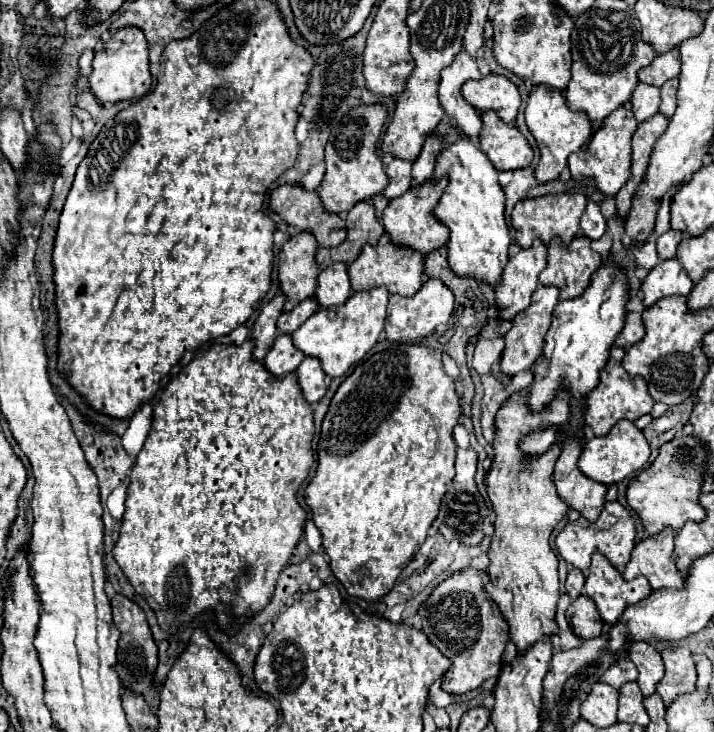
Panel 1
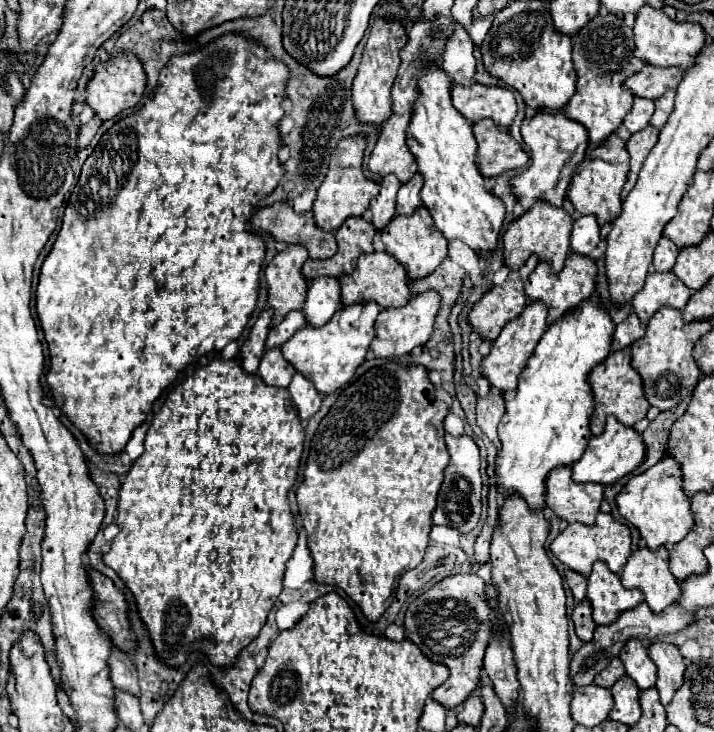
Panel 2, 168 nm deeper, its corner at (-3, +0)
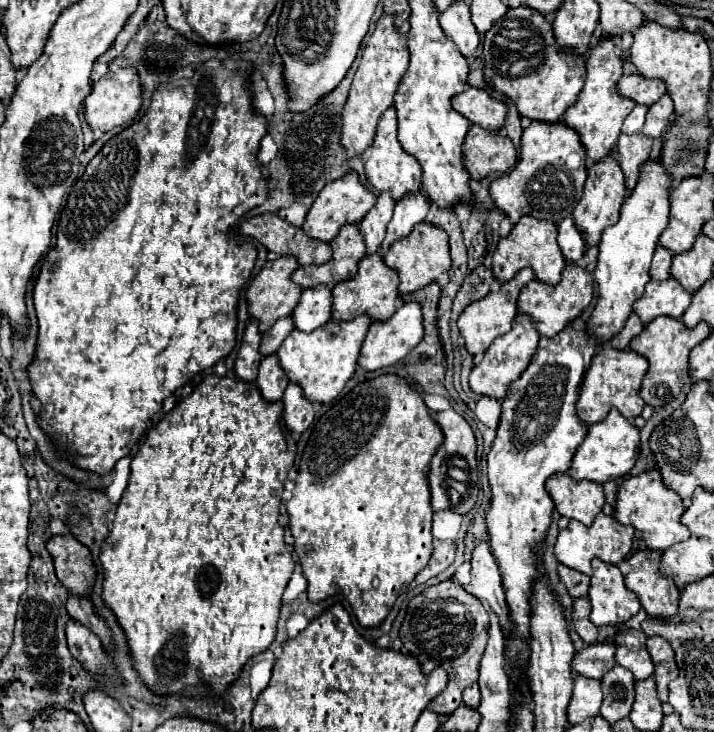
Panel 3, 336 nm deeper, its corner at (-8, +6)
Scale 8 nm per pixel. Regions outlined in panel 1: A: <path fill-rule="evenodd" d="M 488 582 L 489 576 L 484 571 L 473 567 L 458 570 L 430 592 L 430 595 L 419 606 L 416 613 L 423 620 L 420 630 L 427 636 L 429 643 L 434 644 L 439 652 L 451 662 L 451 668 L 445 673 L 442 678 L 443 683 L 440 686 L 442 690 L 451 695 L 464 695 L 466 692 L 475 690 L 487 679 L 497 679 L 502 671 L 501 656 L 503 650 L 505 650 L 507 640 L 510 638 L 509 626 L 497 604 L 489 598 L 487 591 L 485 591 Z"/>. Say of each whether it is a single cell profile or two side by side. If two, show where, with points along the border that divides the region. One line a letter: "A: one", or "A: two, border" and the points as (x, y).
A: one

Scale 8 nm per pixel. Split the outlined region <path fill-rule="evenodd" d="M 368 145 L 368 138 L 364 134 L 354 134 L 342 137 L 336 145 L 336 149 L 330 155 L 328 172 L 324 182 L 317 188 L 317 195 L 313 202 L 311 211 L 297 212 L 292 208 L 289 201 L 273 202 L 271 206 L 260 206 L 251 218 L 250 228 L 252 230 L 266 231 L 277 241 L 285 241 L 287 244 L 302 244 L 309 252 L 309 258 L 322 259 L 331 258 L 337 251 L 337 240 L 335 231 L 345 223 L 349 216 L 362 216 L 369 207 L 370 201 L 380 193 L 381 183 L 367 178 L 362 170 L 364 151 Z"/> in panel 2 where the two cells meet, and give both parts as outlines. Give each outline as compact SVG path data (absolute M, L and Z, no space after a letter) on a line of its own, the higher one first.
M364 134L342 137L330 155L326 178L317 188L317 195L311 208L316 225L326 232L338 230L349 216L362 216L370 201L380 193L381 183L367 178L362 170L366 145L368 138Z
M289 201L273 202L271 206L260 206L251 218L250 228L252 230L266 231L277 241L285 241L287 244L302 244L309 252L309 258L322 259L331 258L337 251L337 240L335 232L326 232L316 225L312 211L297 212L292 208Z

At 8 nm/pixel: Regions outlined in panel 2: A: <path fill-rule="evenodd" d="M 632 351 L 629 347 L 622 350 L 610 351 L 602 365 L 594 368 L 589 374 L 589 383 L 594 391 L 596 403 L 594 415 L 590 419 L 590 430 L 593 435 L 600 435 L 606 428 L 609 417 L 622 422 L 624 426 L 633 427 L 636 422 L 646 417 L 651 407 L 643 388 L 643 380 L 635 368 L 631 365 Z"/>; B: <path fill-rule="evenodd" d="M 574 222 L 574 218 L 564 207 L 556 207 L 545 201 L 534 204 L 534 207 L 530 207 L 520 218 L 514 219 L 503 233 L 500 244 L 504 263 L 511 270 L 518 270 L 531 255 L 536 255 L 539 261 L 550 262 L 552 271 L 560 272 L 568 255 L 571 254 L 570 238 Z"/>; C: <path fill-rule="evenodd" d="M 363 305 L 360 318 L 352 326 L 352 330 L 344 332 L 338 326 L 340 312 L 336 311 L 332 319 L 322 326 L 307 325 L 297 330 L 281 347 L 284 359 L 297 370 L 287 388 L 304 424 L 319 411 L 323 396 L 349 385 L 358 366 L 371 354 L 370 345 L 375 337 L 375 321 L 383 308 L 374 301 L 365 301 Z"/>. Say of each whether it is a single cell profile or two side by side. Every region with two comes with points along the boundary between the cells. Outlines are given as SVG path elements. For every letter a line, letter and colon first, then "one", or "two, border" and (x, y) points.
A: one
B: one
C: two, border (296, 371), (301, 371), (308, 377), (314, 387), (323, 395)

